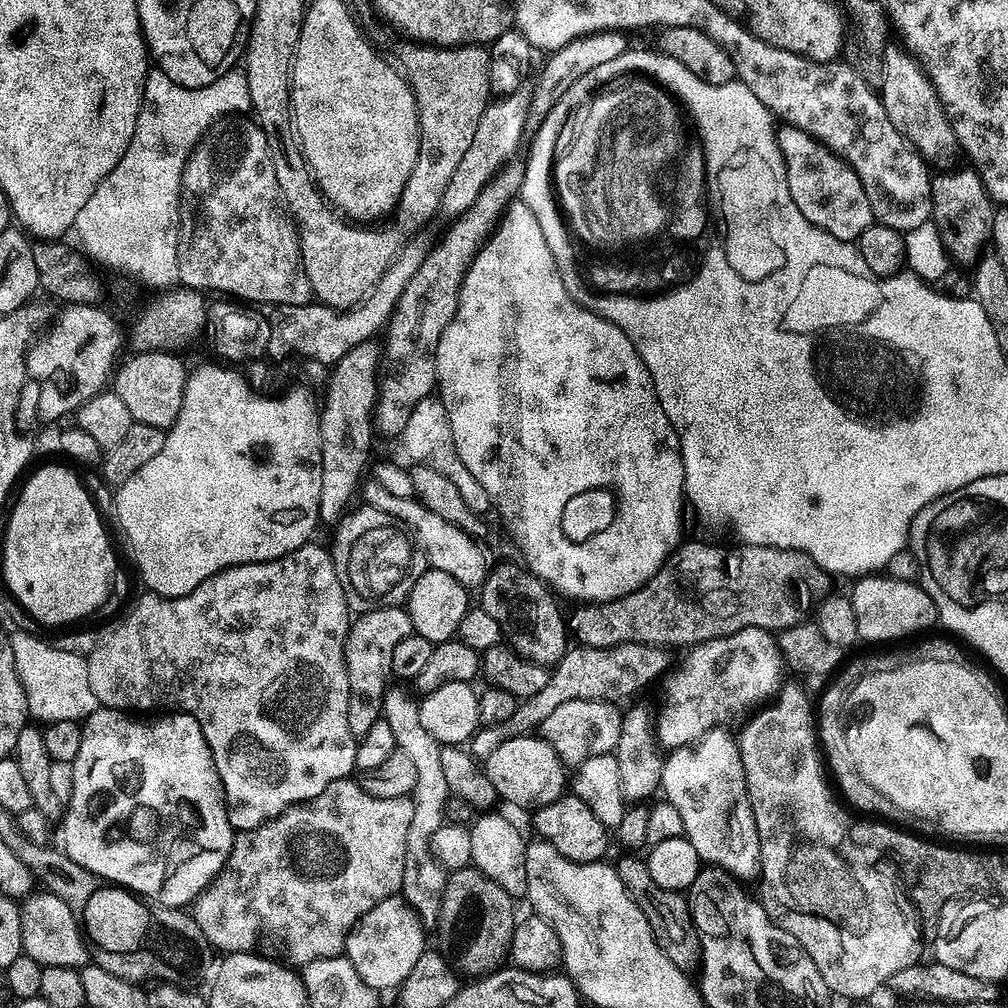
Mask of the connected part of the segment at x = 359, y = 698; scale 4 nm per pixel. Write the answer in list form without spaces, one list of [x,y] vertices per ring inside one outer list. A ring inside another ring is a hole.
[[[372,606],[361,611],[351,621],[348,637],[344,643],[344,657],[350,686],[348,721],[350,722],[350,734],[357,738],[364,737],[369,733],[370,726],[374,726],[374,722],[381,720],[384,711],[384,690],[392,676],[394,650],[398,642],[402,642],[402,638],[413,635],[412,623],[403,607],[376,607],[380,606]]]

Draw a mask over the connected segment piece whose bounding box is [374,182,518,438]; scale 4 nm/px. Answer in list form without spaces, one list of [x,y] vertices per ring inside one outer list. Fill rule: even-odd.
[[[491,182],[481,190],[477,200],[462,215],[457,216],[450,224],[448,233],[444,236],[444,241],[437,243],[432,248],[422,266],[419,267],[406,285],[406,290],[402,290],[402,298],[396,304],[392,312],[392,318],[386,325],[388,337],[382,340],[382,375],[378,380],[378,399],[374,413],[374,424],[386,435],[392,438],[399,437],[402,430],[406,430],[406,421],[410,419],[410,414],[414,414],[414,406],[422,402],[422,398],[433,395],[436,388],[436,347],[442,338],[442,330],[454,318],[456,313],[456,295],[460,292],[460,283],[464,280],[464,274],[478,250],[484,245],[484,241],[491,235],[505,208],[517,199],[518,188],[515,183],[498,184]]]

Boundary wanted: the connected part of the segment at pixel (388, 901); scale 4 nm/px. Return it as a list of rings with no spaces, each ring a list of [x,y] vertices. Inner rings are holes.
[[[397,894],[378,902],[348,932],[343,955],[358,970],[362,982],[377,990],[399,989],[404,979],[414,970],[414,962],[426,950],[424,928],[417,913],[406,903],[403,895]]]

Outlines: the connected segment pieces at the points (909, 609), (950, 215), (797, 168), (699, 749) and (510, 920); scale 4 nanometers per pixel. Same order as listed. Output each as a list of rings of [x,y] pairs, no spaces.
[[[887,574],[861,576],[850,591],[857,634],[864,640],[900,640],[915,632],[924,632],[938,620],[938,613],[930,594],[919,583],[898,582]]]
[[[971,166],[956,168],[953,172],[936,172],[932,177],[931,223],[940,232],[949,257],[953,261],[975,262],[982,255],[984,242],[989,241],[992,231],[994,202],[989,198],[986,186],[976,169]]]
[[[780,126],[775,129],[774,137],[784,159],[794,206],[798,206],[798,210],[802,210],[802,214],[826,234],[839,240],[859,241],[862,230],[874,221],[870,198],[866,198],[866,190],[862,190],[856,171],[826,145],[802,130]]]
[[[722,726],[712,728],[695,743],[673,749],[664,760],[660,792],[681,815],[684,836],[697,851],[701,863],[749,882],[760,875],[761,850],[745,788],[739,743],[728,730]]]
[[[475,866],[457,868],[448,872],[448,881],[444,887],[444,897],[440,900],[438,915],[440,915],[440,936],[457,952],[464,956],[464,960],[472,968],[484,968],[482,970],[492,970],[501,963],[500,959],[509,955],[512,947],[512,935],[518,923],[518,915],[512,909],[514,897],[498,882],[486,878]]]

